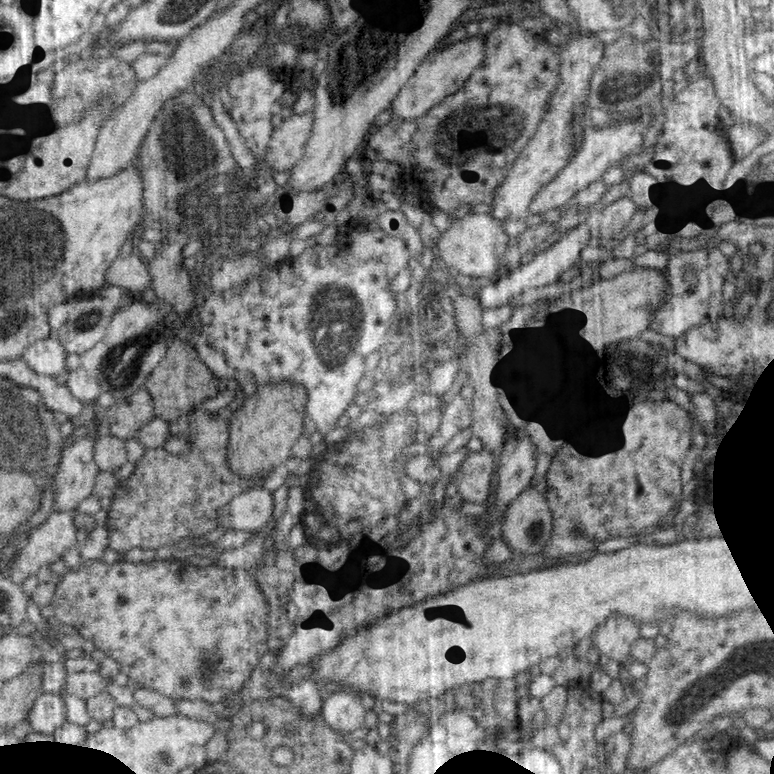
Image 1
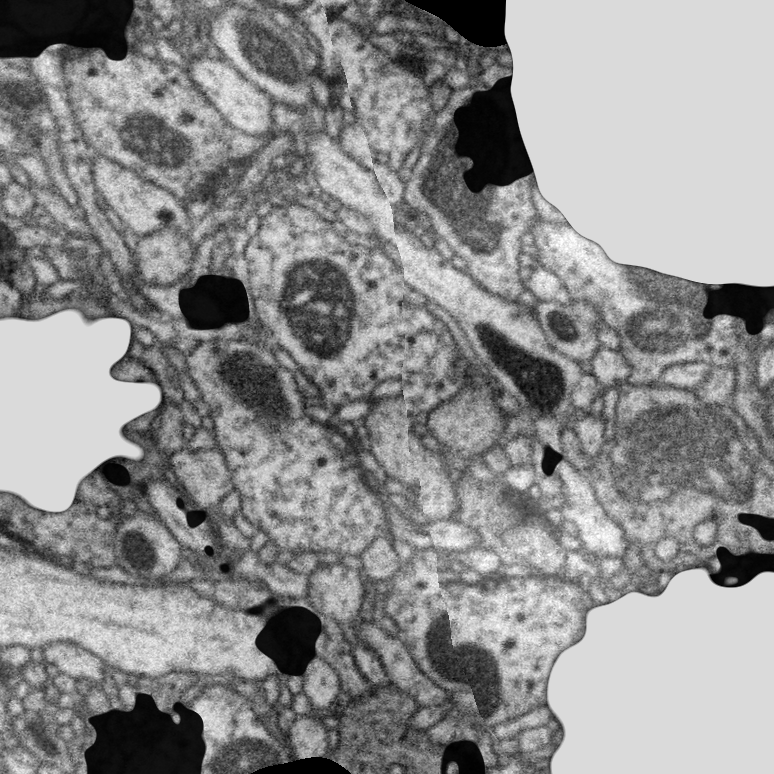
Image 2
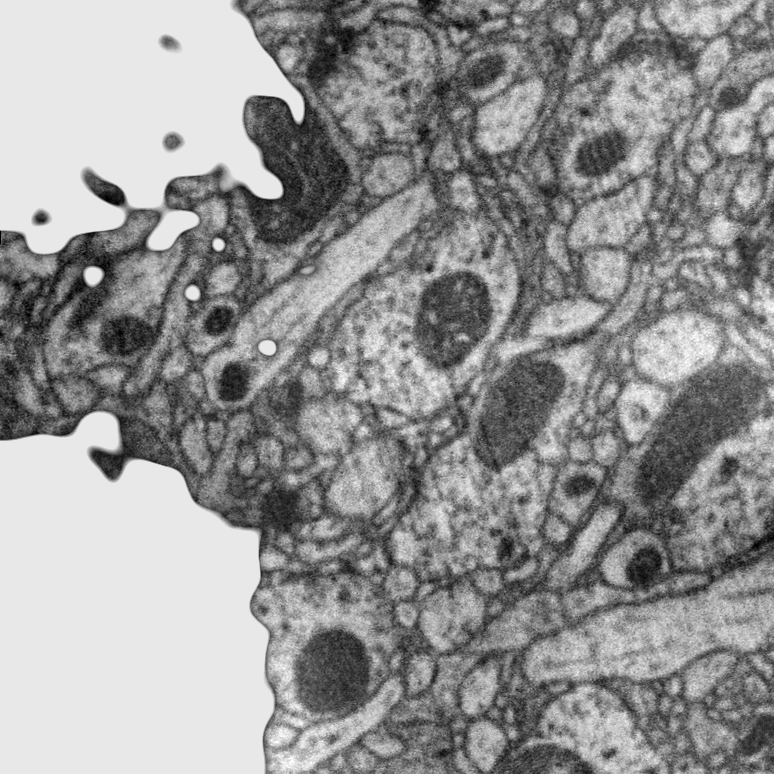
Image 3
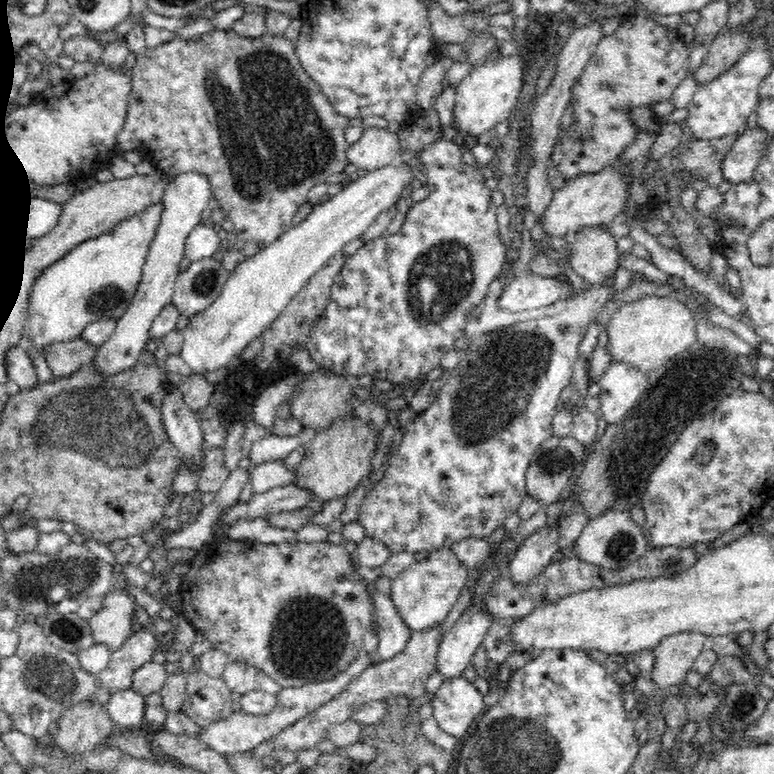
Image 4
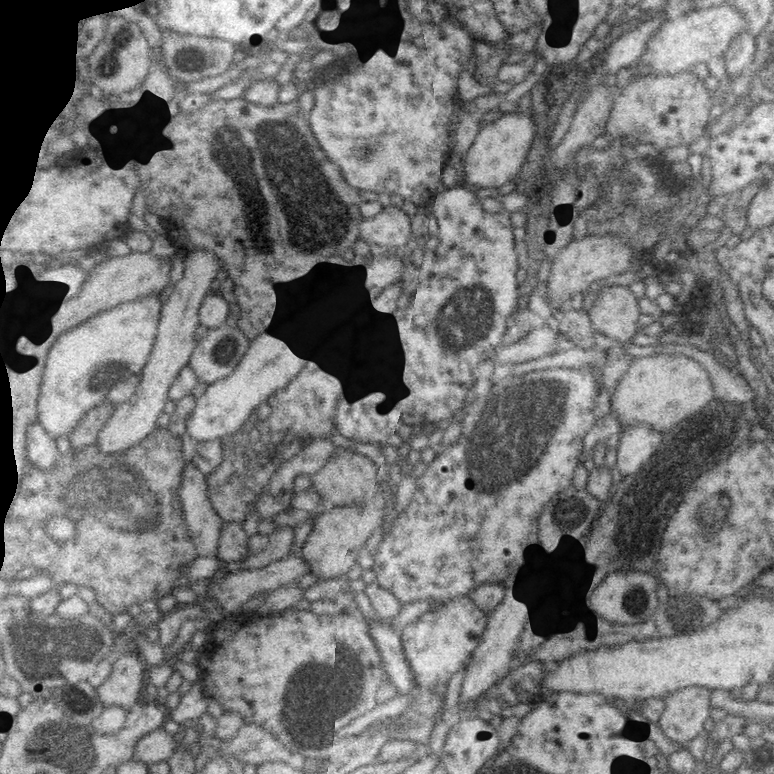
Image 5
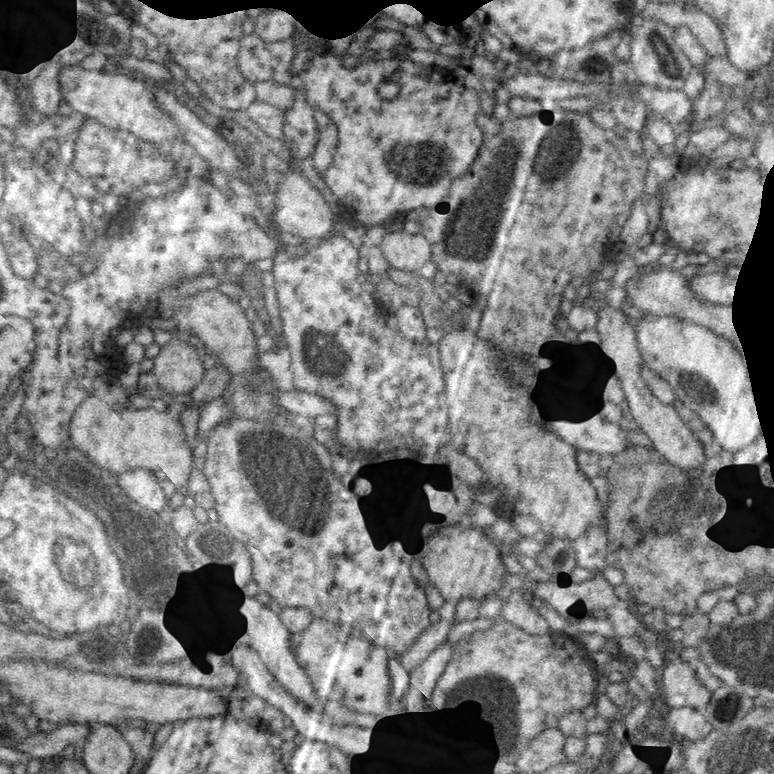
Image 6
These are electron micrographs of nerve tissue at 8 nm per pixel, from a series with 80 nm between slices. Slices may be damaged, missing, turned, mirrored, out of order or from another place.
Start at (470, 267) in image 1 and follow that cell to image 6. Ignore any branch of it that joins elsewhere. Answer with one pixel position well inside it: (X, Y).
(178, 367)

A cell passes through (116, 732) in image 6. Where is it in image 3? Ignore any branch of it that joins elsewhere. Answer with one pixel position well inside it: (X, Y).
(702, 676)

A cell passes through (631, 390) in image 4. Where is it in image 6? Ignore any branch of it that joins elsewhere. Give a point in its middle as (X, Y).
(141, 487)

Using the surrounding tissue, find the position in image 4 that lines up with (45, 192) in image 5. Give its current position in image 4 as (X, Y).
(26, 125)

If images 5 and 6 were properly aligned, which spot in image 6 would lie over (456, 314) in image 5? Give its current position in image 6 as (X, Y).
(336, 358)

